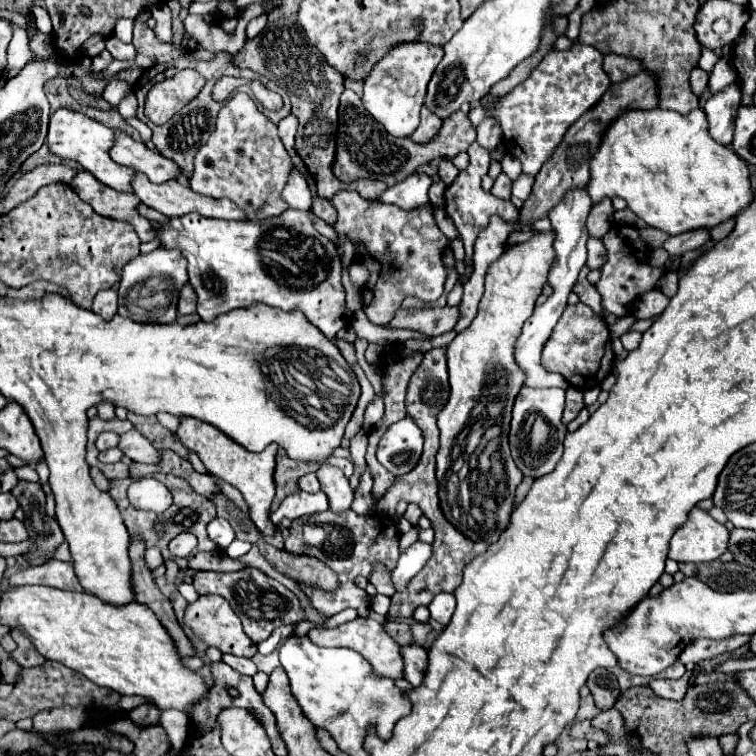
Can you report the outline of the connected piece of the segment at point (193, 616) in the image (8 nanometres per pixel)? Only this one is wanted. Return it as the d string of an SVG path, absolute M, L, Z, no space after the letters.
M217 595L199 597L195 603L187 605L183 621L185 621L185 625L191 627L191 631L197 637L201 637L201 641L205 641L209 647L217 647L222 653L233 653L240 657L252 658L257 652L257 645L247 639L243 627L241 627L241 621L229 607L227 599L221 599Z

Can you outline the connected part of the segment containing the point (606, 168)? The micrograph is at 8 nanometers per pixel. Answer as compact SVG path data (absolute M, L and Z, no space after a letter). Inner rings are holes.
M667 109L623 111L601 135L589 167L591 179L587 183L587 193L593 205L607 197L623 197L627 207L639 219L669 235L679 235L699 227L711 229L729 217L737 217L753 199L747 163L731 147L721 147L717 141L713 141L703 109L695 109L689 115Z

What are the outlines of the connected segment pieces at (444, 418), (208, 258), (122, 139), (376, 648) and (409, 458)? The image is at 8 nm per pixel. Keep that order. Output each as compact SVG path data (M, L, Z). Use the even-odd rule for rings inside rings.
M543 231L529 239L507 249L491 267L485 279L485 293L479 303L479 313L471 325L461 331L447 345L447 367L449 367L449 385L451 395L447 405L437 415L437 425L441 431L441 445L437 451L437 481L439 481L439 507L449 523L473 541L495 543L499 533L507 529L509 515L513 511L515 487L523 481L523 473L511 459L509 453L509 421L511 405L525 383L525 371L515 363L515 343L521 335L523 323L533 313L535 299L541 295L543 285L547 283L549 263L553 261L553 231Z
M287 209L281 215L263 221L229 221L189 213L171 217L169 223L159 223L157 237L161 239L161 247L179 249L187 259L189 283L197 293L197 313L203 321L213 321L221 313L261 301L283 311L301 311L329 339L333 339L341 327L351 323L345 307L345 289L341 285L339 253L335 253L333 241L315 231L307 211Z
M115 129L113 133L115 139L113 139L113 147L109 149L109 155L115 163L145 173L153 183L175 179L181 173L181 169L173 161L165 159L157 151L147 149L141 141L135 141L125 131Z
M357 617L349 623L343 623L335 629L311 629L307 633L307 637L315 643L315 645L323 645L323 647L347 647L347 649L353 649L357 653L361 653L373 667L373 671L381 677L389 677L389 679L397 679L397 677L403 677L401 675L401 655L397 651L397 643L385 633L383 625L373 621L373 619L363 619L363 617Z
M409 415L393 423L385 431L377 447L379 463L395 477L409 473L417 465L421 453L423 453L423 433Z

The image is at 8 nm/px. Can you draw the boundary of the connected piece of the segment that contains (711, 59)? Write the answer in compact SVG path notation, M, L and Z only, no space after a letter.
M701 46L701 51L702 52L698 66L709 75L719 57L713 51L704 46Z

